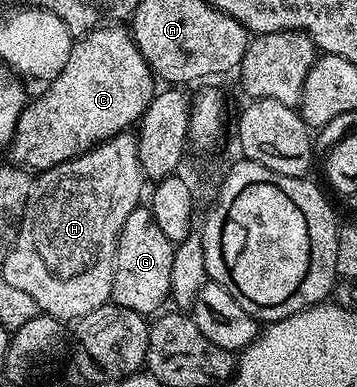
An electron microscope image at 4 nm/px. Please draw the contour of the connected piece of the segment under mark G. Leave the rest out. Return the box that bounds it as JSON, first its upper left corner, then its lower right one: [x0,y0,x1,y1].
[110,207,175,317]

